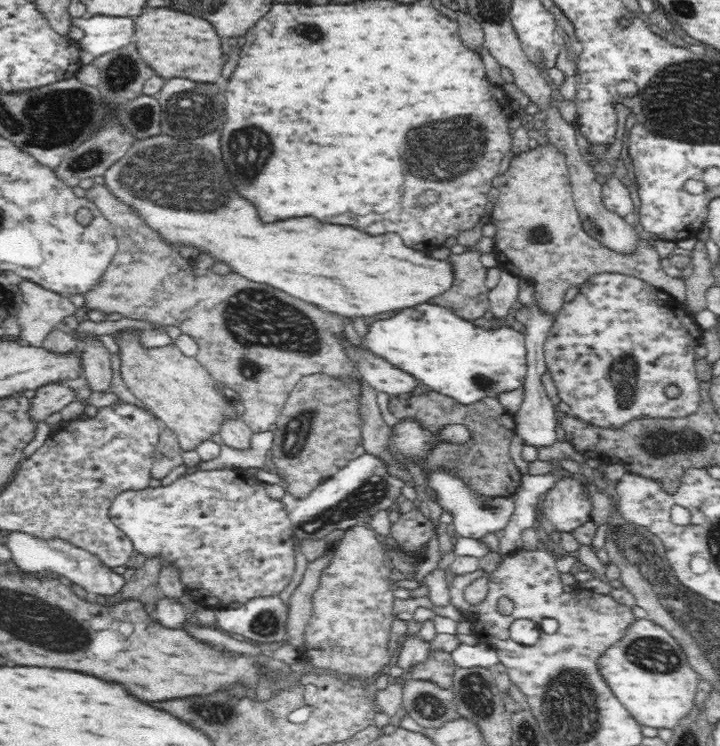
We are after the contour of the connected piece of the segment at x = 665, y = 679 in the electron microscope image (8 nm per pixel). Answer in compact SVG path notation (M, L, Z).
M649 618L636 619L624 638L599 658L599 664L608 686L641 725L673 729L699 702L696 690L701 678L690 668L687 654L671 633Z

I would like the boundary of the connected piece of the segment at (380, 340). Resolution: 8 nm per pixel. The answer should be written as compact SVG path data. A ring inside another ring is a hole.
M422 304L418 310L422 312L418 320L406 314L396 314L388 320L376 320L362 337L365 347L380 355L380 358L392 362L396 368L417 378L424 388L453 398L461 405L471 405L488 397L497 398L502 392L510 392L523 386L524 377L527 375L526 347L524 336L517 326L500 326L494 330L484 330L436 304Z

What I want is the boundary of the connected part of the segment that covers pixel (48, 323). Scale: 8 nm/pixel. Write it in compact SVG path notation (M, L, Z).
M23 279L20 290L23 301L18 311L18 341L33 347L42 347L48 332L67 316L73 316L77 307L70 297L48 290L35 282Z

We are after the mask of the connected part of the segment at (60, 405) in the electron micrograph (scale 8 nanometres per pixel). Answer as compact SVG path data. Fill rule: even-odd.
M65 382L48 383L47 385L37 388L36 394L31 398L31 417L36 421L44 421L54 412L60 412L65 406L76 400L76 391Z

